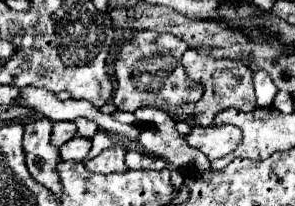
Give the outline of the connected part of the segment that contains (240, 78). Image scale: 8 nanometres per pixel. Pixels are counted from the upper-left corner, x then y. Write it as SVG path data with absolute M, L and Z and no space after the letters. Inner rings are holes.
M187 50L183 54L183 66L187 70L187 76L191 80L197 80L205 86L205 96L197 102L197 114L193 118L193 122L197 126L209 126L213 122L213 116L221 110L227 110L227 108L237 108L241 112L247 112L247 110L255 110L257 104L255 104L255 92L253 92L253 72L249 66L245 66L243 62L237 62L237 60L229 60L229 58L213 58L213 56L203 56L199 54L197 50Z

